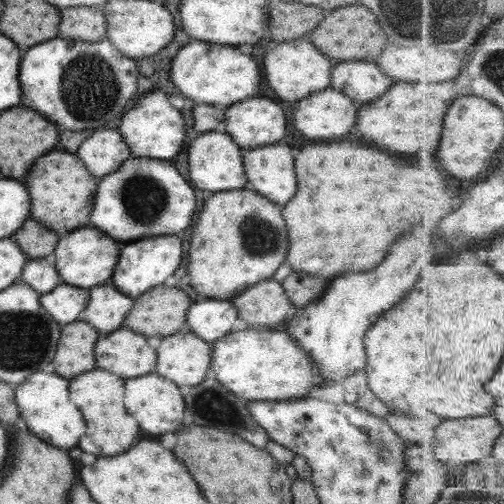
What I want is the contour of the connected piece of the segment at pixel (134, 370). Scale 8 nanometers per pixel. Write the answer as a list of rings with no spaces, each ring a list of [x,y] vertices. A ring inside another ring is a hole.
[[[125,327],[101,335],[94,344],[96,368],[123,380],[153,373],[156,354],[145,339]]]

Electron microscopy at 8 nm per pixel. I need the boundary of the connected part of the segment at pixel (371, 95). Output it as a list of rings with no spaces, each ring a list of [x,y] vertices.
[[[363,61],[339,62],[331,70],[329,86],[355,102],[367,102],[381,96],[391,86],[391,80],[373,64]]]

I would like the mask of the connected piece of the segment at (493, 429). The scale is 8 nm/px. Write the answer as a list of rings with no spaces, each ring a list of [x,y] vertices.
[[[494,415],[466,419],[444,419],[434,430],[434,437],[437,438],[434,450],[434,452],[437,452],[436,458],[438,458],[438,460],[443,460],[444,462],[449,462],[449,464],[453,464],[453,466],[457,466],[457,464],[477,463],[480,460],[490,457],[494,450],[495,443],[497,443],[498,438],[503,434],[502,424]]]

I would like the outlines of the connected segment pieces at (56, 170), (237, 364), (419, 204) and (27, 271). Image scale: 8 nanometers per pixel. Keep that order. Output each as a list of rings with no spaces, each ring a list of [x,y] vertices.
[[[49,152],[31,164],[31,168],[23,180],[23,186],[31,198],[29,214],[33,220],[39,220],[39,224],[43,224],[45,228],[59,232],[59,234],[85,226],[87,216],[91,212],[93,192],[95,192],[97,183],[97,178],[93,178],[93,175],[89,174],[76,155]]]
[[[238,325],[225,336],[218,338],[210,347],[210,375],[231,394],[243,400],[300,399],[308,396],[309,390],[320,383],[317,365],[307,359],[302,348],[290,339],[285,330],[255,332]]]
[[[349,142],[305,146],[295,156],[295,178],[297,192],[281,210],[289,244],[285,262],[293,272],[329,278],[343,272],[371,270],[383,260],[387,248],[397,238],[397,232],[407,232],[411,226],[437,226],[441,218],[455,210],[453,196],[447,192],[447,180],[435,166],[405,166],[399,158],[353,146]]]
[[[53,255],[27,259],[21,269],[19,281],[30,286],[38,295],[51,292],[52,288],[60,283]]]

